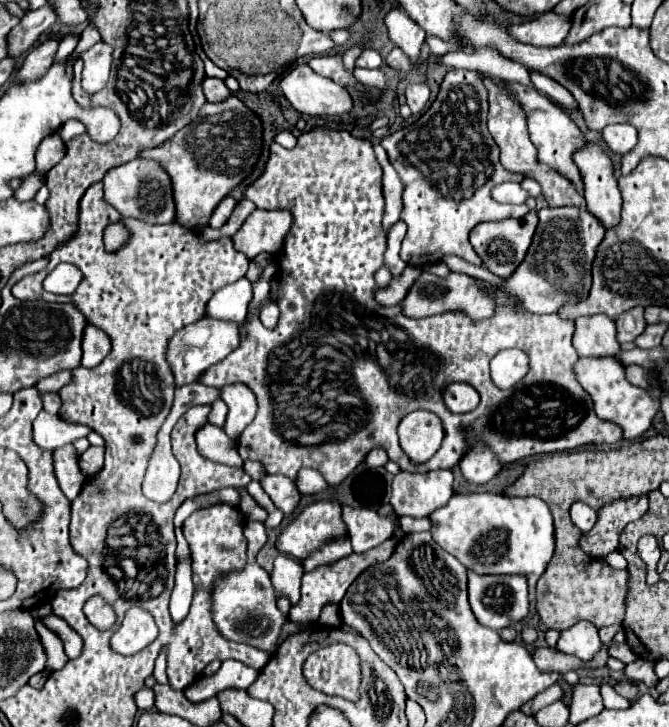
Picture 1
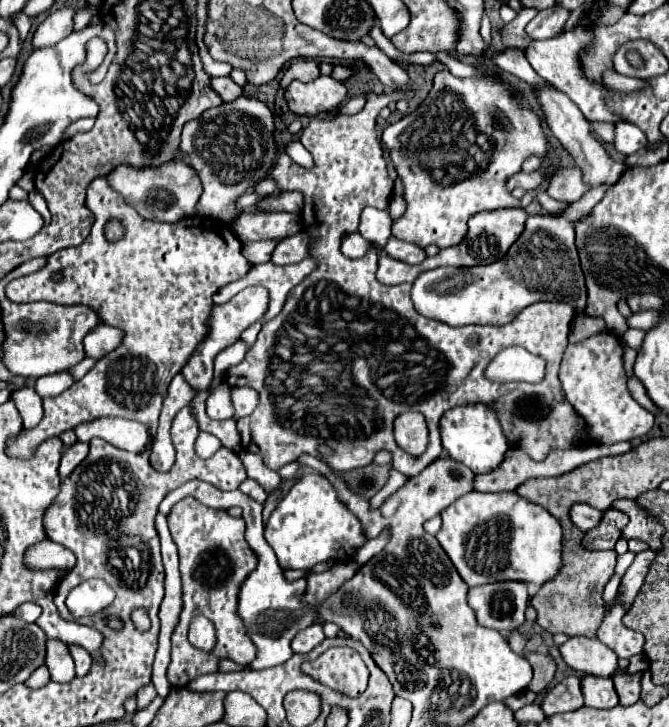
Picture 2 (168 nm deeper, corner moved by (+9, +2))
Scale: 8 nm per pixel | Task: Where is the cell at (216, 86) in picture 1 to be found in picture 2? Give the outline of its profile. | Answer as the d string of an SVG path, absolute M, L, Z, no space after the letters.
M225 76L225 78L213 78L211 80L211 86L213 90L217 90L221 94L221 98L225 102L233 102L235 98L239 98L243 94L243 88L239 84L233 82L231 76Z

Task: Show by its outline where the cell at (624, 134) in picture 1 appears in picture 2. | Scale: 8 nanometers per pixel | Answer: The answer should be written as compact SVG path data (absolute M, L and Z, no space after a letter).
M621 122L615 126L615 150L629 156L635 154L635 150L641 150L643 146L647 146L647 138L639 126L633 126L629 122Z

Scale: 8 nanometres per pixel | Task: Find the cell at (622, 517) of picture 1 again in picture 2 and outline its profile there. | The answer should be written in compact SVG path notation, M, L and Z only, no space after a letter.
M613 508L605 510L601 524L585 534L583 546L587 550L613 550L627 522L629 522L629 516L625 512L613 510Z

